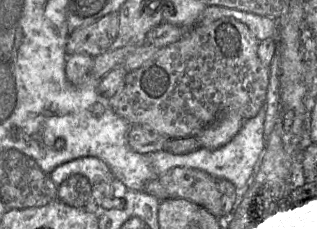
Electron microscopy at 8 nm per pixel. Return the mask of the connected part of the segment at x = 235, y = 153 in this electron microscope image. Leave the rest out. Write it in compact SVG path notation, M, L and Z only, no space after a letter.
M264 106L254 119L244 123L239 134L226 146L216 150L199 148L187 155L176 155L165 150L157 151L149 154L150 165L158 177L174 168L202 171L216 180L231 182L235 187L237 196L244 197L249 189L249 181L254 173L255 166L265 150L265 119Z

